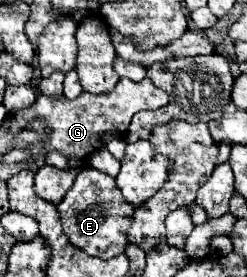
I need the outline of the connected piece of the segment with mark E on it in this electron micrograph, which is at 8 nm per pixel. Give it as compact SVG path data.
M90 166L84 168L76 176L74 186L68 190L64 200L58 204L58 212L68 240L80 250L84 250L86 254L108 260L124 252L128 244L128 226L132 222L134 206L124 202L116 186L116 180L112 176L94 170Z

